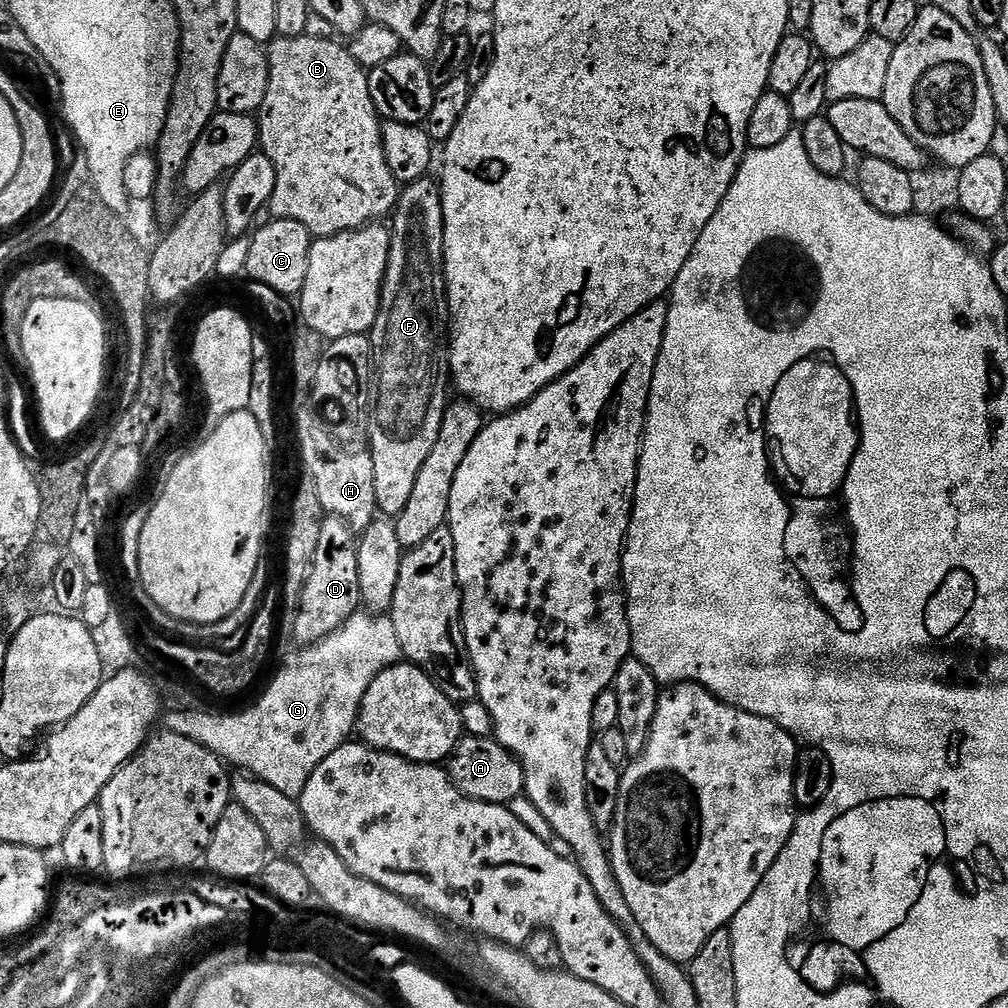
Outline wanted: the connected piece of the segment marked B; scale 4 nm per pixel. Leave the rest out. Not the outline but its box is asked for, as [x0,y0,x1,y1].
[258,35,386,237]

